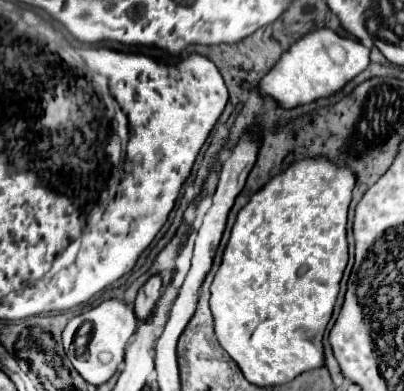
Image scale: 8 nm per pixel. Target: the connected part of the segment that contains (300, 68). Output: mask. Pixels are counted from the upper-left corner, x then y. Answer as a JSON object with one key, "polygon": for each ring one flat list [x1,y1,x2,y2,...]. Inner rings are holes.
{"polygon":[[317,28,295,40,281,60,267,72,261,84,263,94,271,94,283,108,309,104,341,90,351,78,369,66,369,48,353,38,343,38,331,28]]}

